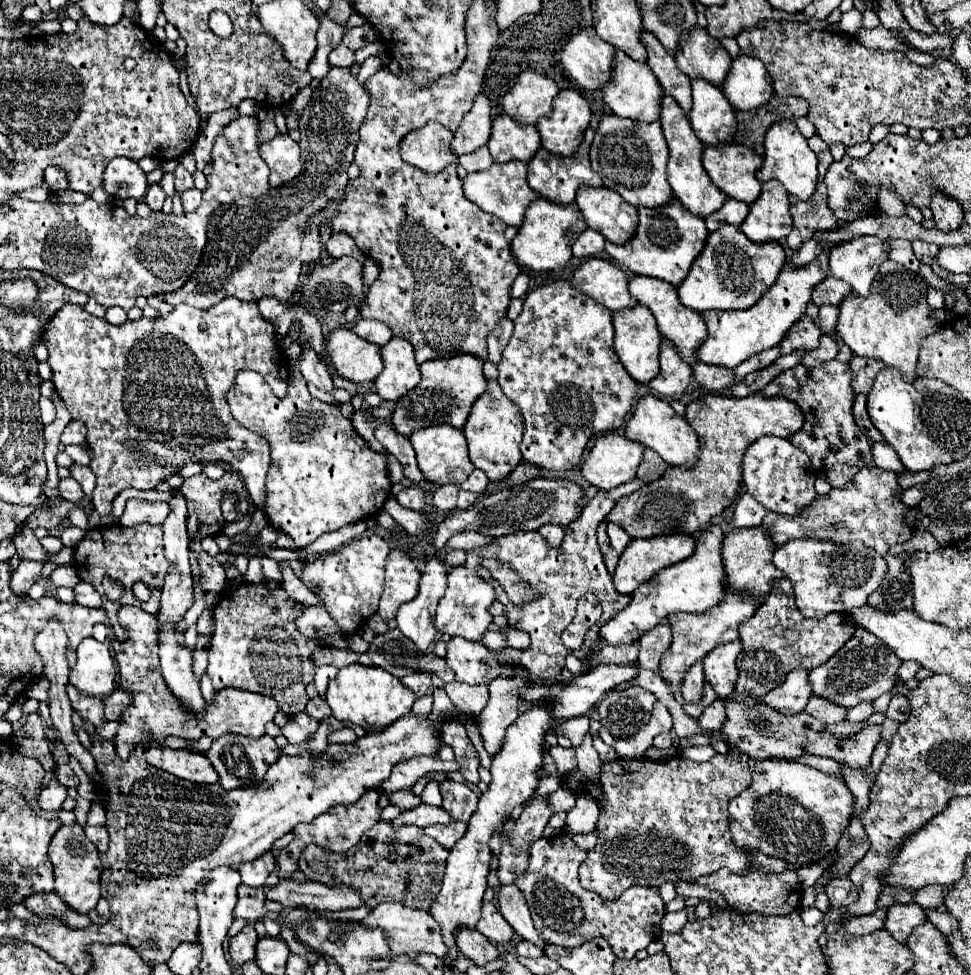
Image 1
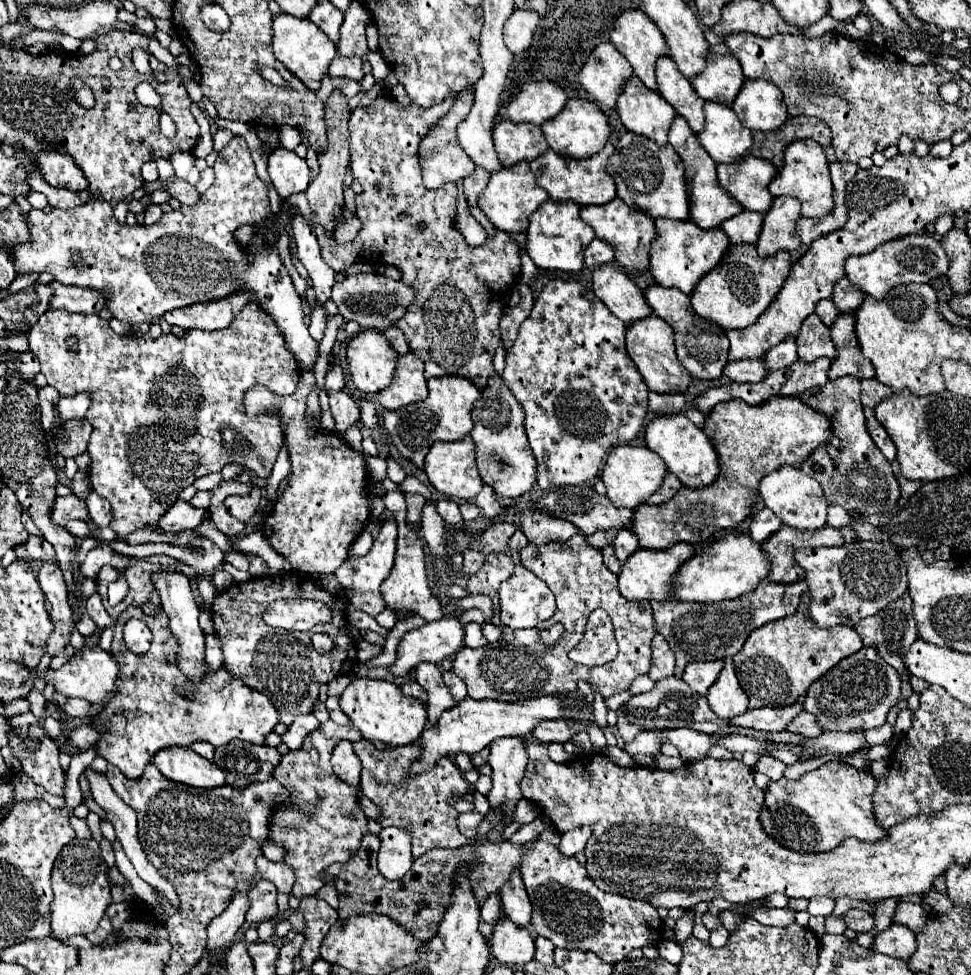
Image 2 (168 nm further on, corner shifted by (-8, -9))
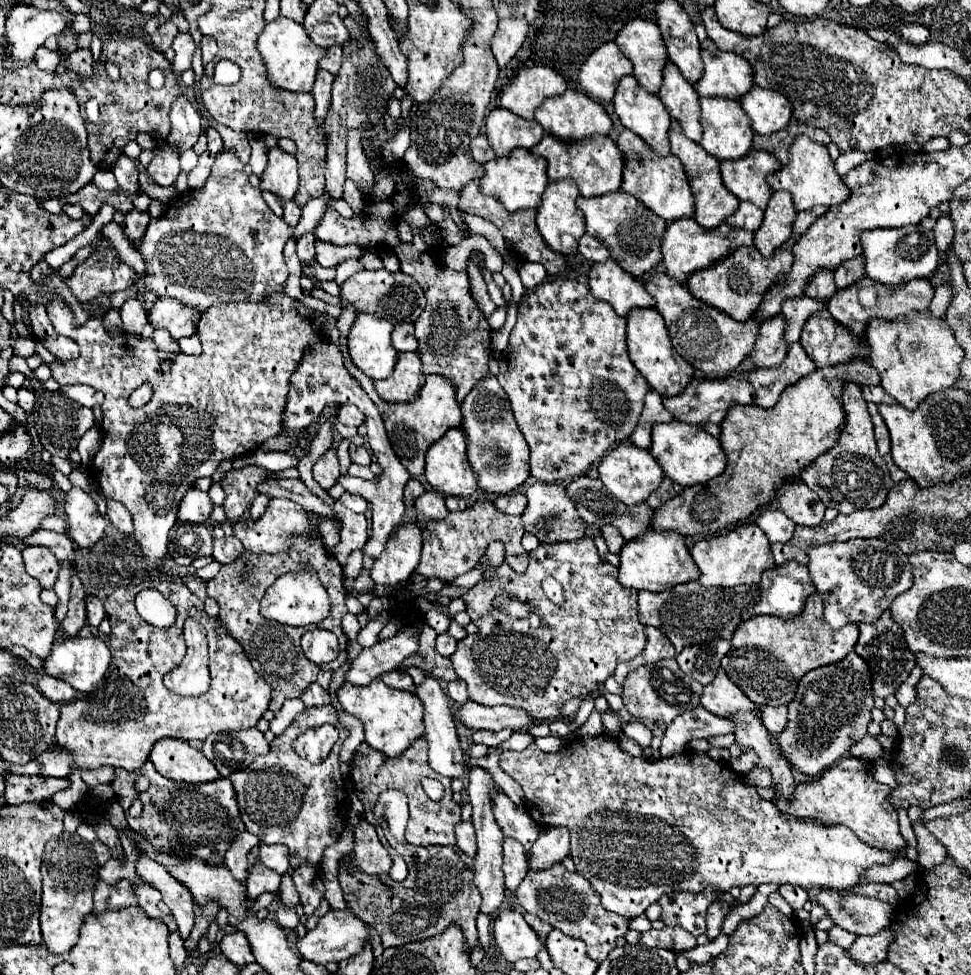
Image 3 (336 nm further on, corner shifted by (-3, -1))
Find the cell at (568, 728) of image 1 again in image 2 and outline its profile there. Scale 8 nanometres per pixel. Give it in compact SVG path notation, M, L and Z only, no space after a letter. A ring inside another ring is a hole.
M564 719L540 721L532 729L532 735L534 735L534 739L538 739L542 743L566 743L566 741L572 741L572 731L564 723Z

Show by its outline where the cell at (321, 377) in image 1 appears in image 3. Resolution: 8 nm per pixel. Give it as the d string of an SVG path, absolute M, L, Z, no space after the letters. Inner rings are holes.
M341 405L337 411L337 421L343 425L359 427L363 423L363 413L355 405Z

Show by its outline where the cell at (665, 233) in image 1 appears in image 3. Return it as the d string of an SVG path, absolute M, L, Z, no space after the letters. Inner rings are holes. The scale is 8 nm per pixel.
M689 217L689 219L675 219L667 223L667 229L663 233L663 243L661 243L661 255L663 255L667 275L671 275L679 283L685 283L687 275L717 263L719 259L729 255L733 247L735 245L731 237L731 227L727 223L721 223L715 229L705 229L695 219Z

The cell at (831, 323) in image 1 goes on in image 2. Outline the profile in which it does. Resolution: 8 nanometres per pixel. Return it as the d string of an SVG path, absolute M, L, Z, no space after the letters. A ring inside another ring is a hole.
M824 299L824 301L820 301L820 303L816 305L816 313L818 313L818 317L822 319L822 323L828 325L828 327L834 323L834 319L836 319L836 315L838 315L836 305L832 303L832 299Z

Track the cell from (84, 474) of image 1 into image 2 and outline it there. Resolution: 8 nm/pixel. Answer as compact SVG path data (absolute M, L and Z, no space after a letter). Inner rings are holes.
M90 491L88 499L86 499L86 505L88 505L92 521L98 527L108 527L110 525L110 521L112 521L112 507L110 507L110 503L106 499L102 499L96 491Z

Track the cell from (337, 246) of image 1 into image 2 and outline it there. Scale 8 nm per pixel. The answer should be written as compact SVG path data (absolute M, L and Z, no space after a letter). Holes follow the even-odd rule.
M344 215L340 217L340 223L336 223L336 231L334 237L338 243L348 243L356 237L356 233L360 231L360 221L356 219L356 215L352 219L344 219Z

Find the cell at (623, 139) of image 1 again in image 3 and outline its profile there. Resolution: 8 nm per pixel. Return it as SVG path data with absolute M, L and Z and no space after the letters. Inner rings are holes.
M625 129L617 137L617 147L625 159L623 181L621 181L621 189L625 193L633 195L637 201L641 201L647 209L651 209L655 215L659 215L665 221L673 221L679 217L693 217L695 199L691 195L689 181L679 157L675 155L661 157L643 139L639 139L639 135L631 133L629 129Z

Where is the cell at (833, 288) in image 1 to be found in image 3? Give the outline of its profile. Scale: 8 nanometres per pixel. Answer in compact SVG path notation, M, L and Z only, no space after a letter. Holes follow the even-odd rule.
M855 257L855 259L849 259L847 263L841 263L835 271L833 271L833 277L835 277L835 285L837 289L843 289L843 287L851 287L853 283L857 283L859 279L863 279L863 257Z

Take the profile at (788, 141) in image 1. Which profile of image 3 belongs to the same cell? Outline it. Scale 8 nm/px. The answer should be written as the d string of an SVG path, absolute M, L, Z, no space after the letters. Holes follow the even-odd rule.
M799 135L793 145L791 145L791 151L789 151L789 163L775 171L775 173L769 173L767 175L767 183L779 191L789 191L793 195L793 203L795 203L795 209L797 211L807 211L807 209L813 209L815 205L823 205L823 207L835 207L839 203L843 203L851 193L847 189L847 185L841 181L839 173L835 171L835 165L827 153L827 147L811 141L809 137L805 135Z

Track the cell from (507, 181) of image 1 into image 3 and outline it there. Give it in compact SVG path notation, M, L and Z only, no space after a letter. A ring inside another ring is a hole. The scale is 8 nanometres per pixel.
M513 149L509 157L497 157L483 165L483 177L479 179L479 191L495 197L509 213L539 207L541 195L549 183L545 165L547 163L543 157L531 155L527 149Z

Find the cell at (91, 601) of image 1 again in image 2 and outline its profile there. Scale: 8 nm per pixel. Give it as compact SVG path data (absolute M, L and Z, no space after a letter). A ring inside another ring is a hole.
M94 593L88 601L86 601L86 611L92 617L92 621L96 623L98 629L108 629L114 625L114 619L108 615L108 611L102 605L102 597L98 593Z

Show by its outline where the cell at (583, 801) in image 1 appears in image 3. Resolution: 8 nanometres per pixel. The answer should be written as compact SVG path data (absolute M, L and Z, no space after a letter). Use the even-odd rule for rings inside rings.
M543 827L535 847L531 851L529 867L545 869L569 855L569 829L567 827Z

